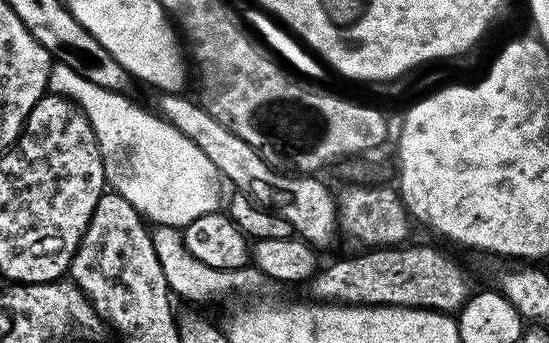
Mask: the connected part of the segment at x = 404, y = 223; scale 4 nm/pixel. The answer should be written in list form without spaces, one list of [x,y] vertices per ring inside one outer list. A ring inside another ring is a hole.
[[[353,182],[345,186],[341,193],[339,191],[336,193],[337,226],[340,235],[361,244],[357,246],[365,250],[404,245],[410,239],[408,236],[411,217],[401,203],[398,189],[373,183]]]

